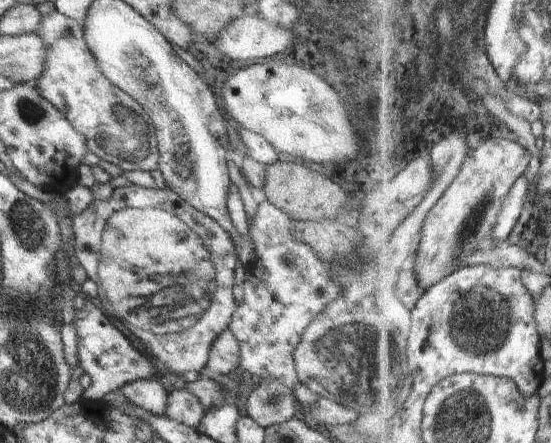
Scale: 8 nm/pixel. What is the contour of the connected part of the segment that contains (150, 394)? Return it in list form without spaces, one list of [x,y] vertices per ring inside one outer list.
[[[158,378],[133,381],[123,386],[121,394],[136,407],[156,417],[167,416],[169,395]]]

